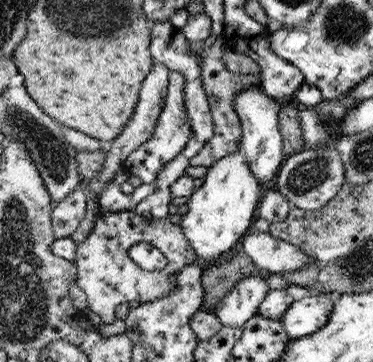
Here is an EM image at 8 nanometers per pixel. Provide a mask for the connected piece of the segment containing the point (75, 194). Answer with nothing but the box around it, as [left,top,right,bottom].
[51,187,87,241]

